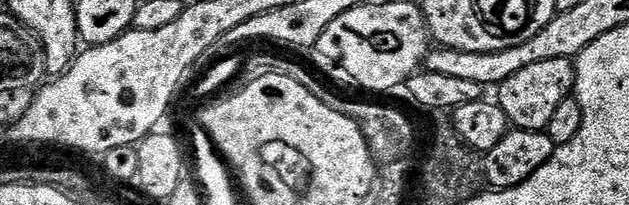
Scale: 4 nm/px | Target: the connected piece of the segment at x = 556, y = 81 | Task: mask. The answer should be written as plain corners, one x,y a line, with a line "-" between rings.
555,59
554,61
537,61
534,65
514,73
514,77
506,77
498,88
498,102
506,113
509,124
522,131
542,131
550,125
550,117
554,117
558,105
573,94
576,86
576,68
571,59

